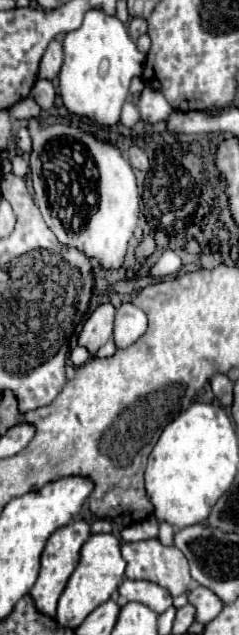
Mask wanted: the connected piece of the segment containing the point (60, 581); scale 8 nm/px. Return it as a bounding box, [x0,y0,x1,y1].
[29,521,91,615]

